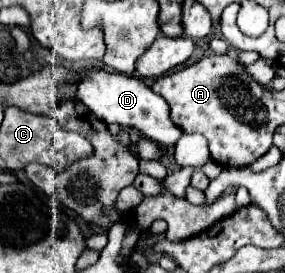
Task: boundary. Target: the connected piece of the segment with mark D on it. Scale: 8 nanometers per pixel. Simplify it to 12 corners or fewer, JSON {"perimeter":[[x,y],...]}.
{"perimeter":[[88,69],[80,99],[100,121],[164,149],[182,131],[140,77]]}

